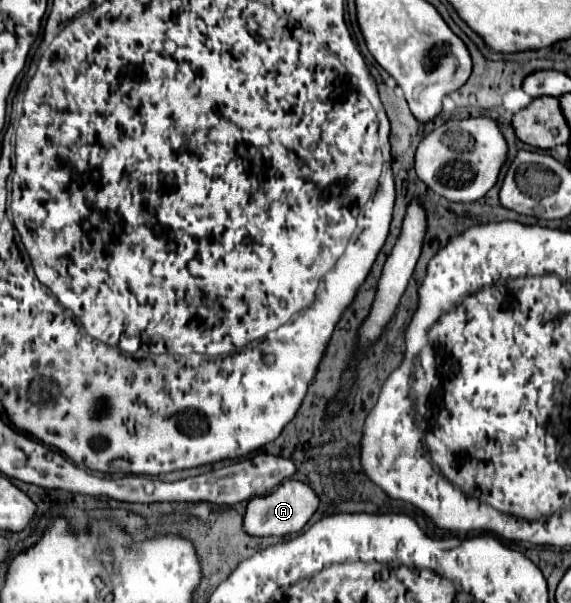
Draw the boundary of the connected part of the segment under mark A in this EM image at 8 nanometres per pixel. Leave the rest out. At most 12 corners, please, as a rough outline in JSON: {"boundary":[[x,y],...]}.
{"boundary":[[286,479],[248,501],[246,533],[300,533],[320,505],[308,483]]}

